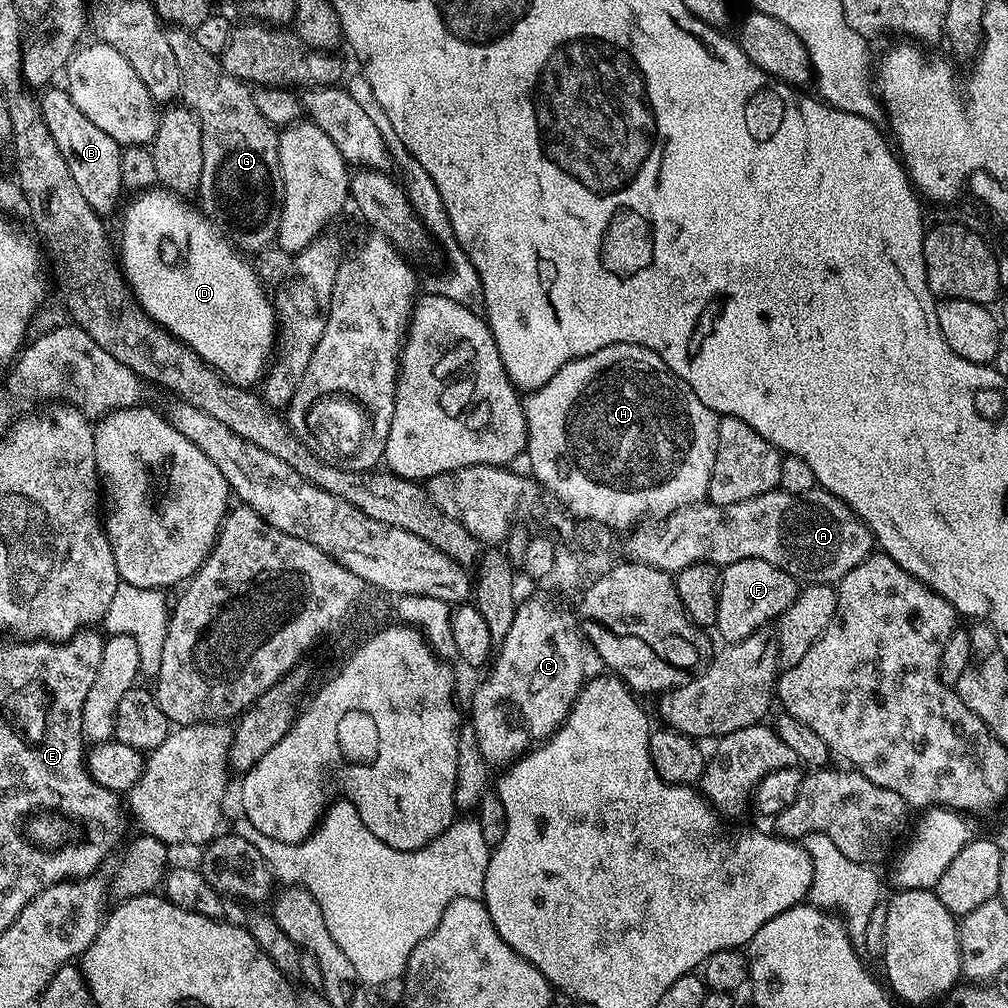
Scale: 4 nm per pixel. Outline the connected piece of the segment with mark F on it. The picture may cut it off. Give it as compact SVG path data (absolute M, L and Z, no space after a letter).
M758 558L725 564L720 572L716 593L718 608L715 631L720 631L721 638L728 644L745 640L750 634L761 631L768 623L771 625L779 618L792 605L800 589L801 585L790 574L786 574L786 570L778 570L778 566L762 562Z

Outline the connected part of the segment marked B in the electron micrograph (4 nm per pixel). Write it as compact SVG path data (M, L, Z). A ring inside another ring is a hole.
M52 86L39 97L42 118L46 120L46 130L58 142L58 150L62 150L62 158L66 158L66 166L70 174L74 174L74 182L78 182L78 190L82 190L82 198L90 202L95 212L107 214L116 208L122 193L122 166L120 165L121 145L116 143L106 130L98 130L78 106L70 98L63 87Z

